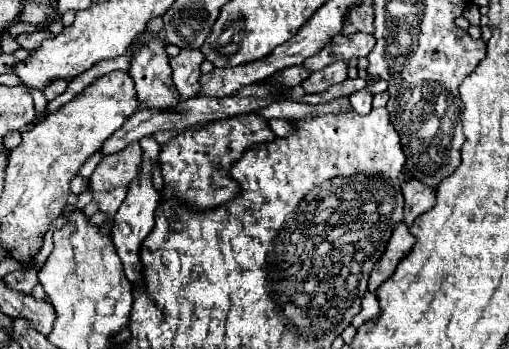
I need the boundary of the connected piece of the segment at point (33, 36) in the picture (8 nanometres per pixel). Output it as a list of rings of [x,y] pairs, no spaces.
[[[31,32],[31,34],[21,34],[17,36],[17,44],[25,50],[37,50],[41,46],[41,42],[45,38],[49,38],[51,34],[45,34],[45,32]]]

